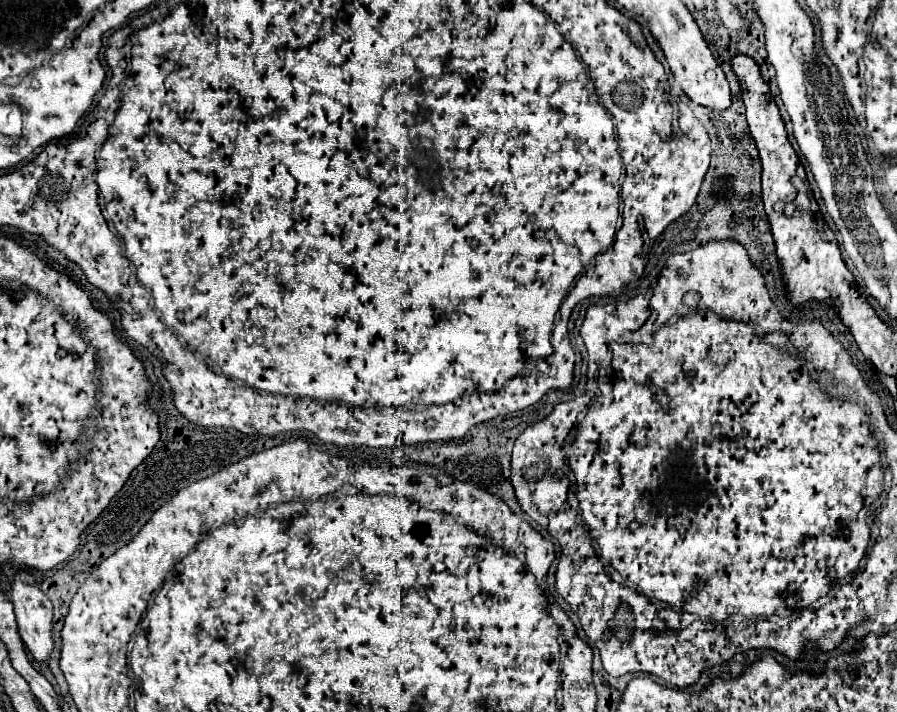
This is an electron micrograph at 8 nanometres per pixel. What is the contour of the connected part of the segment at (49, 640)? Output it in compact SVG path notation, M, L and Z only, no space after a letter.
M20 572L14 578L12 584L12 604L14 604L14 612L16 612L16 624L18 624L18 632L20 638L24 642L24 646L28 648L28 652L34 656L34 660L38 662L46 662L54 650L54 638L52 638L52 618L54 618L54 610L52 610L52 602L46 598L46 594L38 588L38 584L34 582L32 574Z

